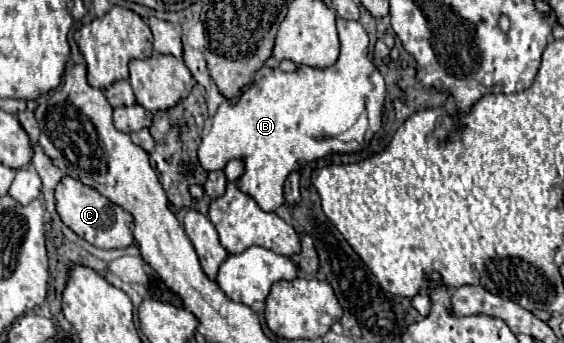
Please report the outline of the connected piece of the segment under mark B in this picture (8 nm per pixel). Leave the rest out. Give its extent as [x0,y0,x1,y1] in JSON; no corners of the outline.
[198,19,386,211]

